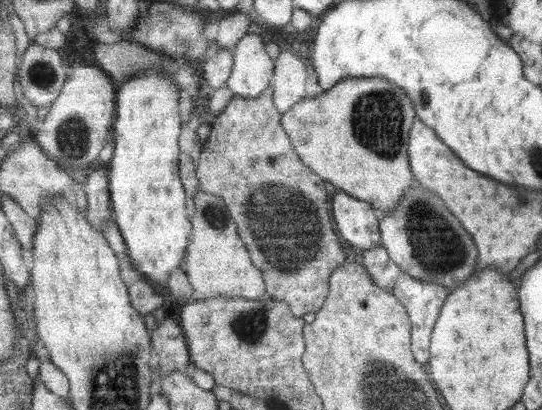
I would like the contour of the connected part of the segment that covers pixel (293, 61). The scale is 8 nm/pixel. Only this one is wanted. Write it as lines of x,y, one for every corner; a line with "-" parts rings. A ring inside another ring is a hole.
293,49
281,51
272,82
281,113
286,114
308,97
309,66
310,59
298,56

